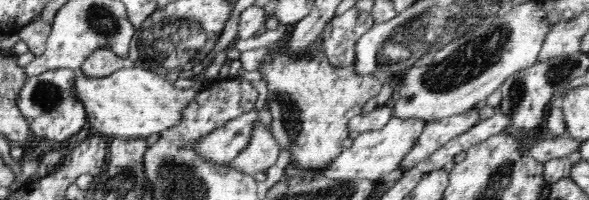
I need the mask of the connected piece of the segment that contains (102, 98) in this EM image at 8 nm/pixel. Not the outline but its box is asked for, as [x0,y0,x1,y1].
[74,64,200,140]

